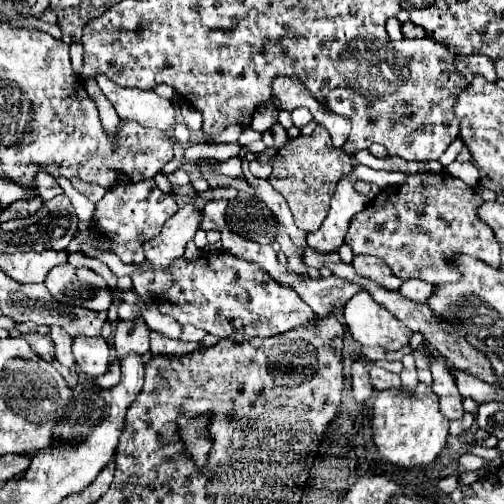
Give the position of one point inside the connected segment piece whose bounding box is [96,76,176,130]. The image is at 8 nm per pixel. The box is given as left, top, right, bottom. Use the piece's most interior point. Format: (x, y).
(146, 108)

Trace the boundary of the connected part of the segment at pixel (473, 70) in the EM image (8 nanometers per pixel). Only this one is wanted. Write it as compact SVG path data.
M472 54L472 56L458 56L456 68L462 72L462 76L472 82L472 76L484 76L488 82L496 82L496 70L494 70L494 62L484 56L484 54Z

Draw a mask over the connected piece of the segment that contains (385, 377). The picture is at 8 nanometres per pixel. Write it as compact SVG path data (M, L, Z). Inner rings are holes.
M374 366L370 374L372 374L372 384L374 384L376 390L386 390L386 388L392 388L392 386L400 388L400 378L396 374L388 372L388 370Z

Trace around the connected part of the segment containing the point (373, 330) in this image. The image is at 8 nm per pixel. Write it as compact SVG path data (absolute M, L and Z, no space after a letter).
M368 292L352 296L344 306L344 316L350 334L362 346L400 350L412 338L412 330L394 318L382 304L374 302Z

